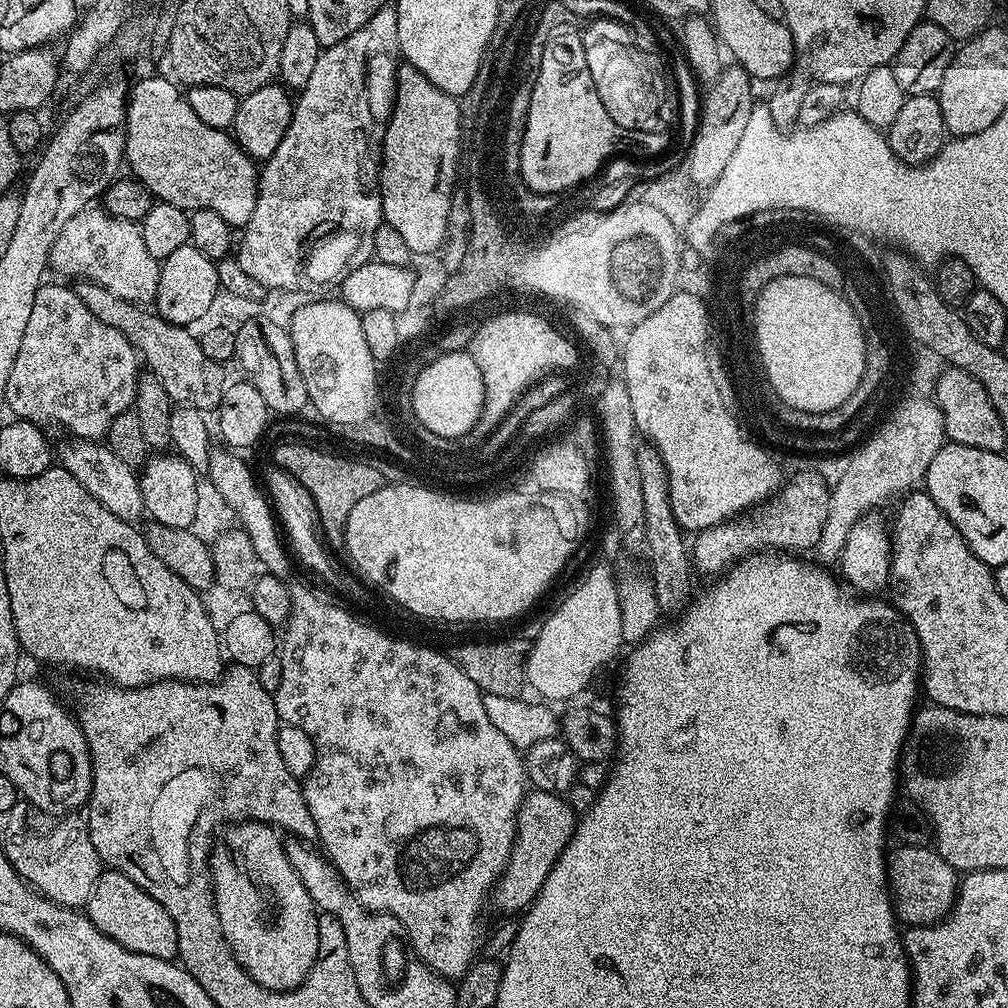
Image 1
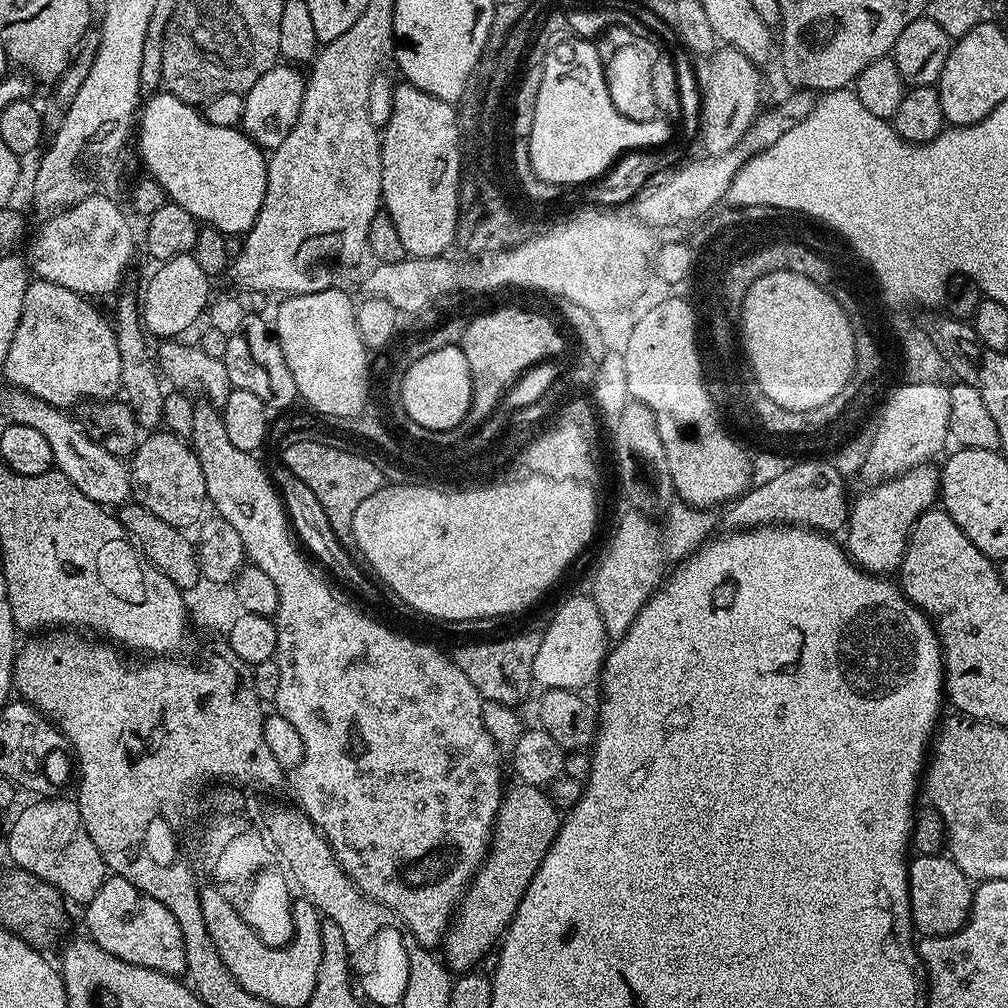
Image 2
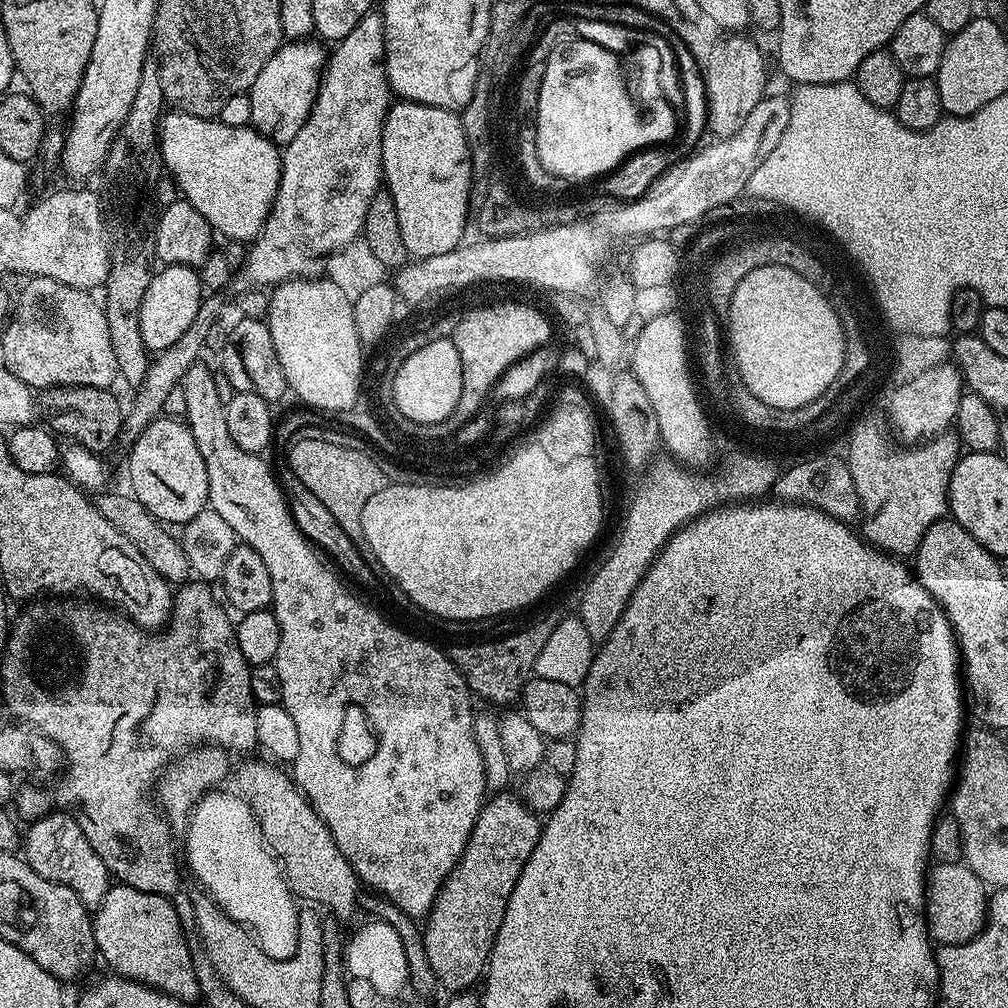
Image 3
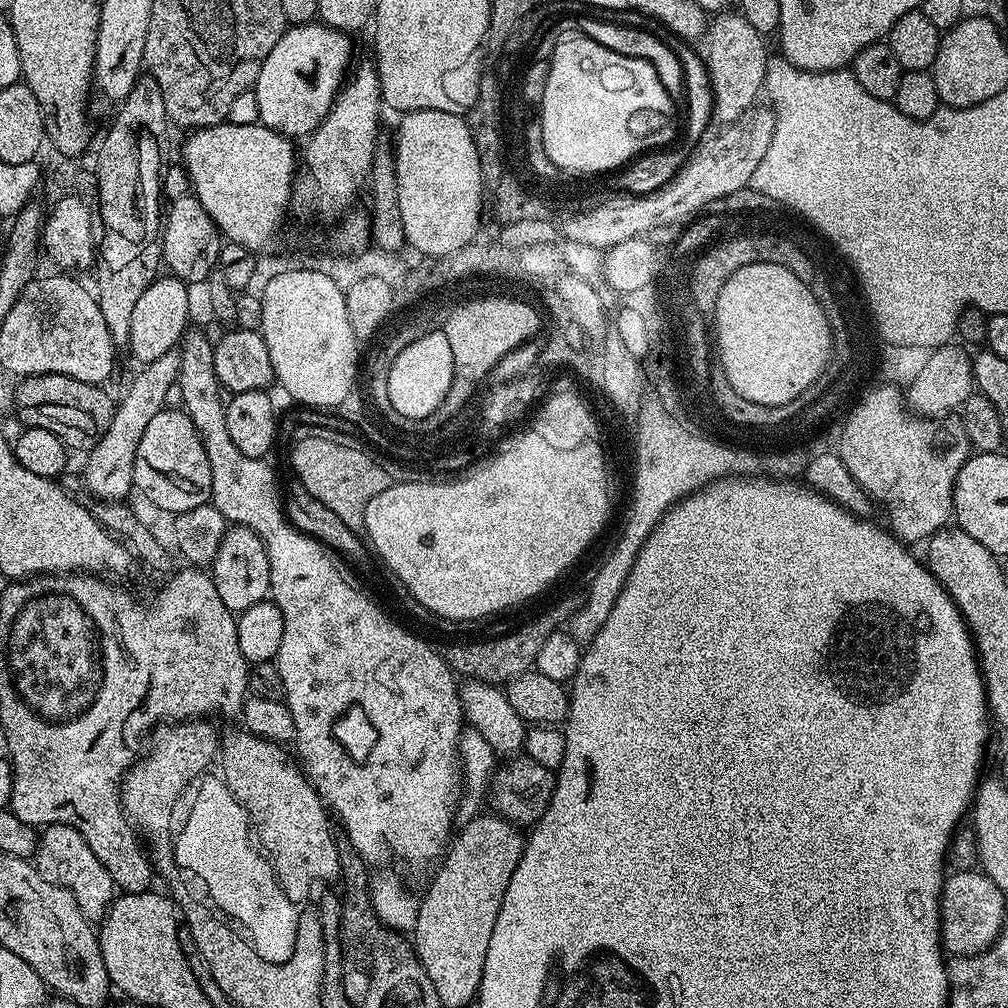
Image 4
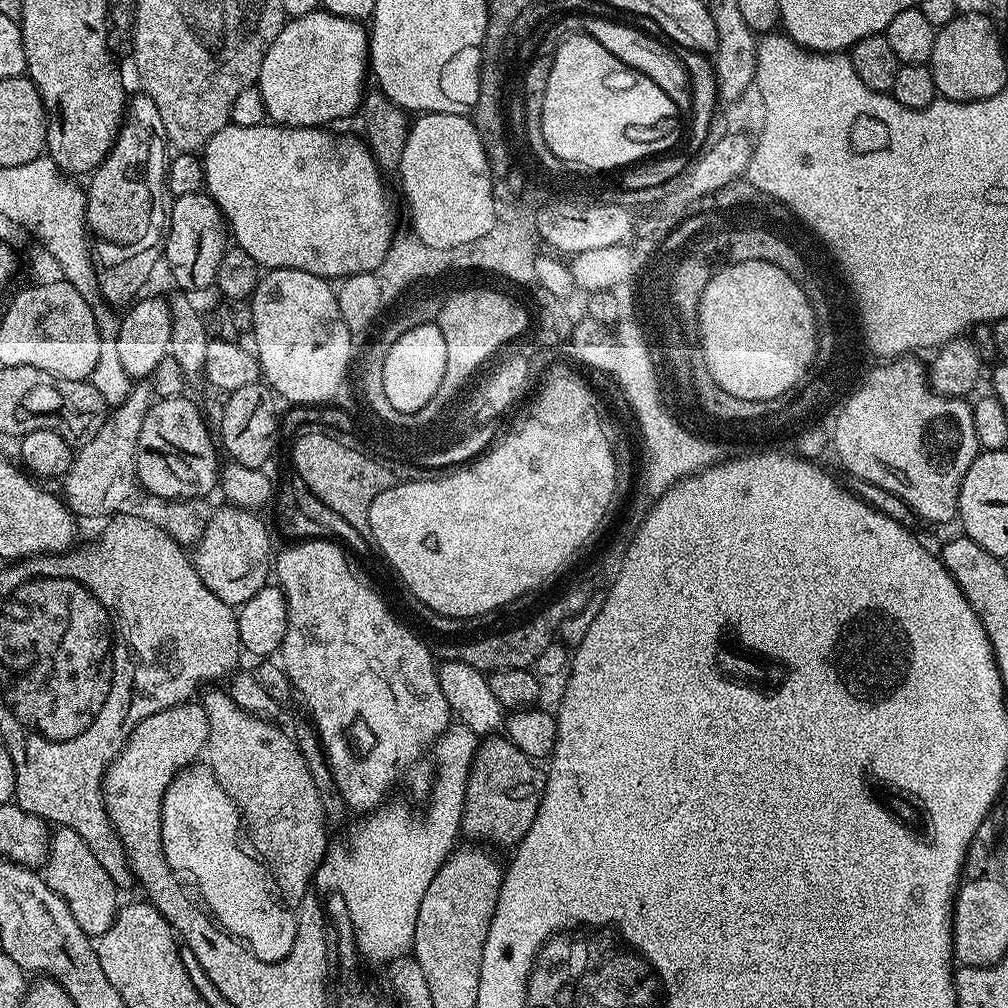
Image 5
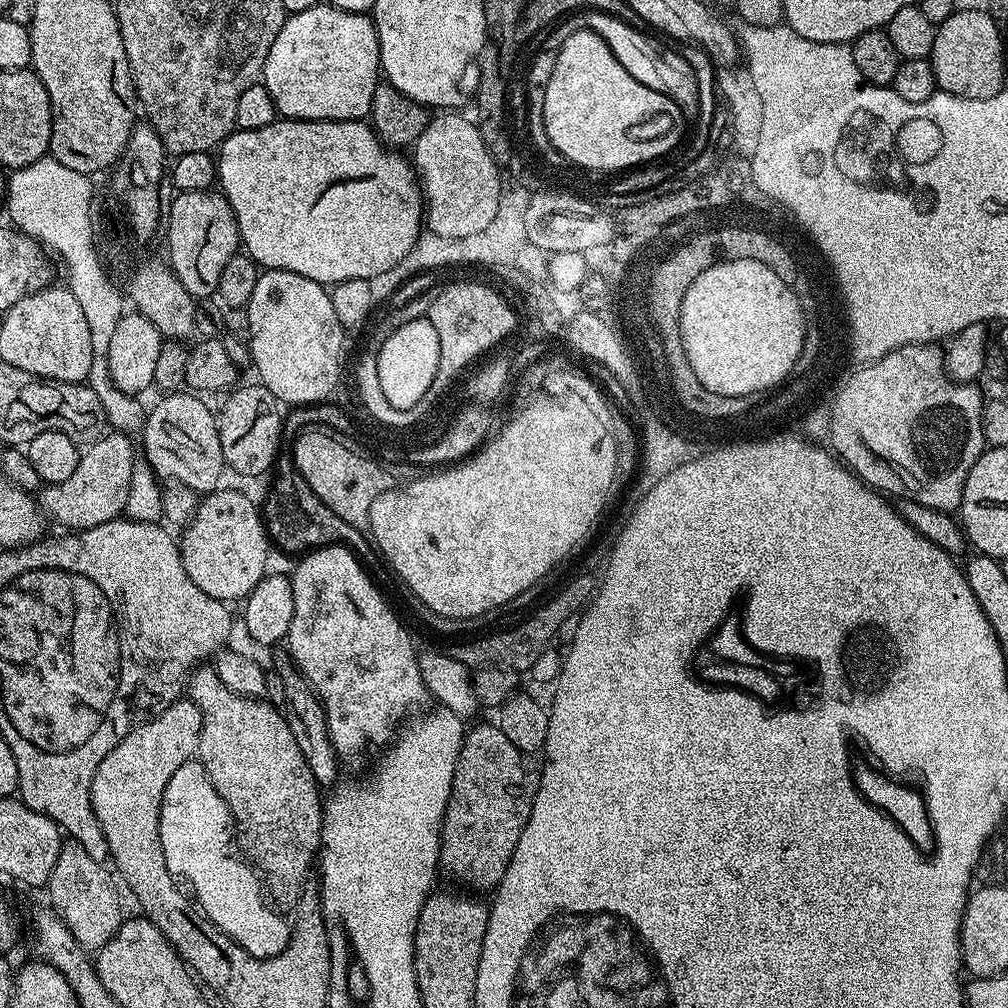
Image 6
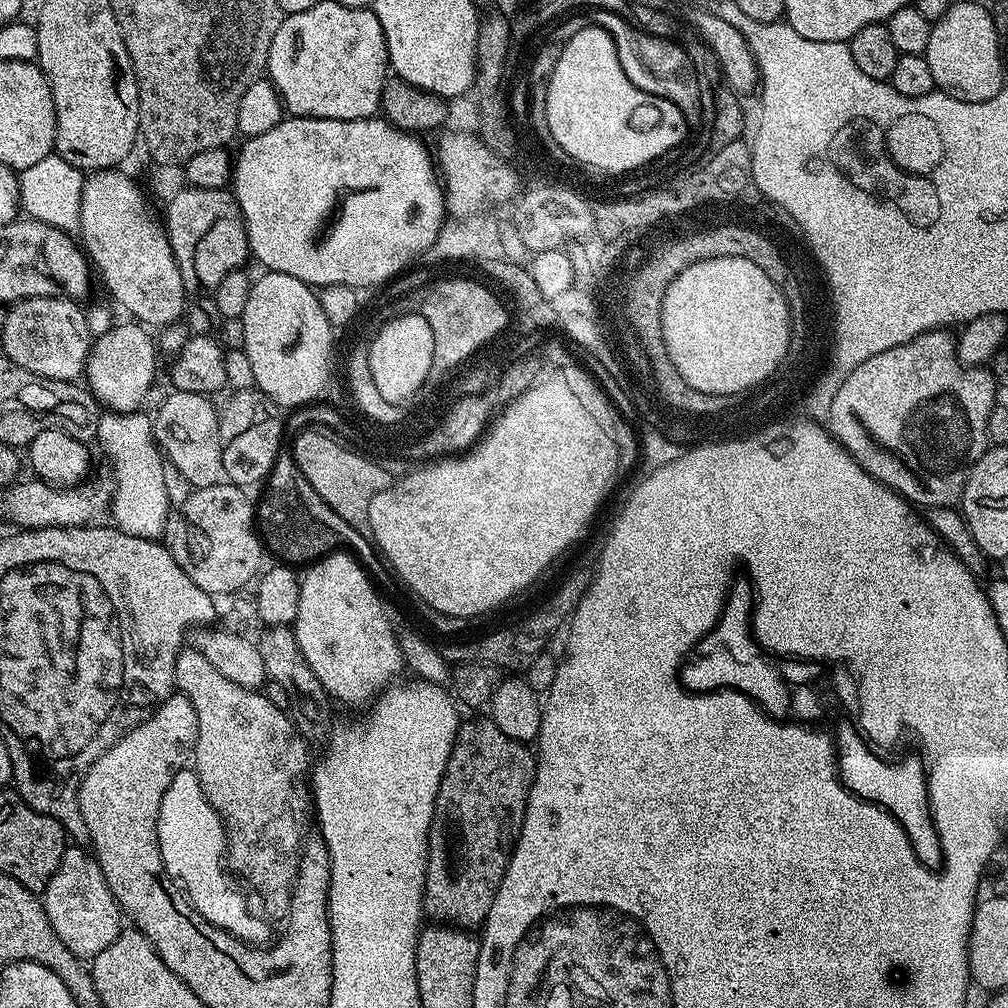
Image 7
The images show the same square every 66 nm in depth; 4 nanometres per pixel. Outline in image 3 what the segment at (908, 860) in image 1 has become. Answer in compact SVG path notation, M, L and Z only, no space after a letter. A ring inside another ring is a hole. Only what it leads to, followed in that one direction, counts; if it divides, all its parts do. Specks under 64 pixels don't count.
M933 863L924 885L924 915L928 921L929 937L937 945L970 942L984 928L989 899L989 889L967 864Z

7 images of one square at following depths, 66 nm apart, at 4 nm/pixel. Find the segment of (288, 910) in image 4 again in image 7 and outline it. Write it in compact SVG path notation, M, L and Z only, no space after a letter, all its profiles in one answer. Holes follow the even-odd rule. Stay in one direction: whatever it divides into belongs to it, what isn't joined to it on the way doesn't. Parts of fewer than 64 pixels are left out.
M181 770L170 782L166 794L162 794L158 810L158 846L166 874L179 885L184 895L188 897L192 909L202 914L206 922L226 930L232 936L237 936L249 946L264 946L273 939L271 926L266 921L259 920L248 909L248 900L240 893L241 885L237 877L226 867L226 829L214 806L210 806L195 771Z

